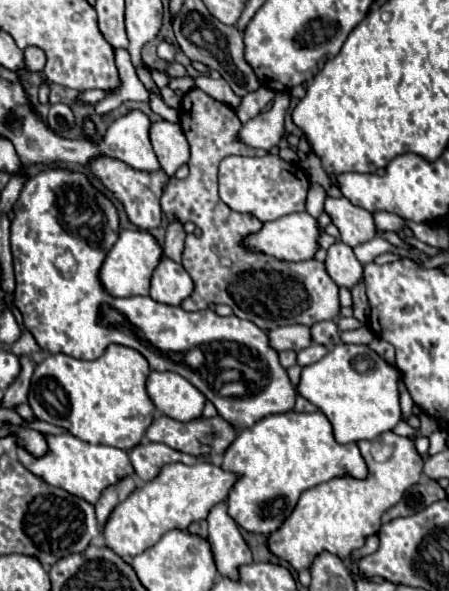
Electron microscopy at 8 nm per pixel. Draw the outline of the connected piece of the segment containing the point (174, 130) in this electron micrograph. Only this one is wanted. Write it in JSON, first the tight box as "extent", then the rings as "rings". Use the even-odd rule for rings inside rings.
{"extent":[149,121,189,177],"rings":[[[155,121],[151,123],[149,137],[151,137],[153,151],[159,157],[161,169],[169,177],[173,177],[175,171],[189,161],[189,145],[181,127],[169,121]]]}

